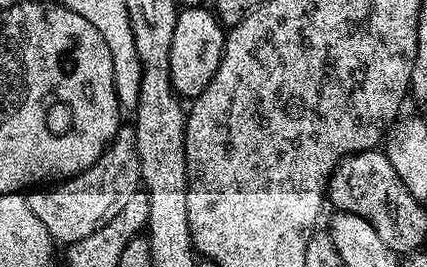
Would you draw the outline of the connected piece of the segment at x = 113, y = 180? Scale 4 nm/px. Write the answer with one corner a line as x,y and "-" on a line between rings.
128,124
119,129
117,138
106,147
100,160
90,163
85,172
59,181
49,188
35,189
28,201
32,212
36,212
36,220
48,228
55,243
69,244
84,240
84,236
92,236
92,232
96,232
96,228
104,228
112,216
120,216
124,204
128,204
128,199
140,189
141,181
134,126

